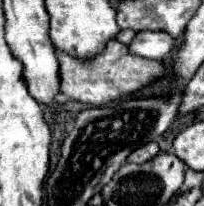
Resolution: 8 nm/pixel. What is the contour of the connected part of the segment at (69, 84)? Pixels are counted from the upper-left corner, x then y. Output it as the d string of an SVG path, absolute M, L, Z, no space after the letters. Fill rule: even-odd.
M117 40L107 42L107 50L91 58L91 62L79 62L79 58L71 58L69 54L63 54L63 50L57 50L57 58L59 58L59 72L61 72L59 90L71 100L91 104L91 106L103 106L117 98L133 94L165 74L165 68L159 60L133 56L127 52L127 46Z

